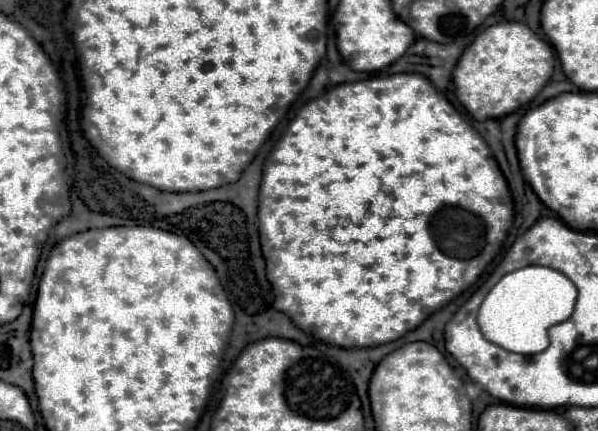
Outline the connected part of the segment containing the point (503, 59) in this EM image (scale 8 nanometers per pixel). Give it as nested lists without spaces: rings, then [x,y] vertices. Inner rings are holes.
[[[505,21],[491,25],[465,49],[453,71],[457,99],[477,121],[505,117],[529,103],[543,89],[551,79],[553,65],[555,57],[551,45],[525,23]]]

